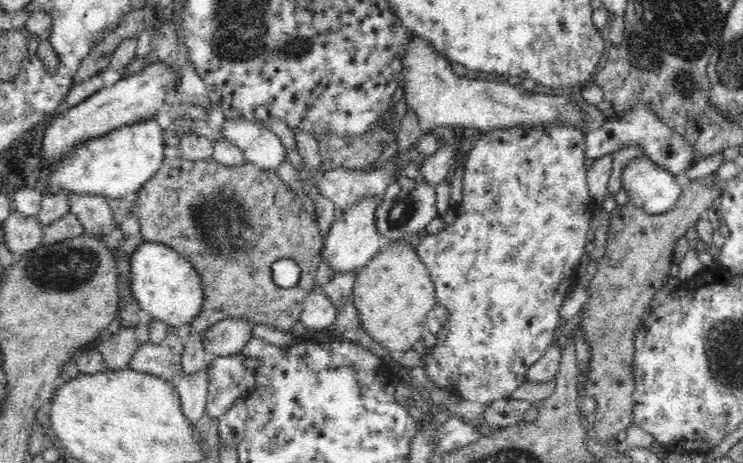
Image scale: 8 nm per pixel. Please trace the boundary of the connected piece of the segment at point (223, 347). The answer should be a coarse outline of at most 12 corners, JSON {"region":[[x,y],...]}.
{"region":[[243,318],[203,332],[213,358],[240,353],[254,325]]}

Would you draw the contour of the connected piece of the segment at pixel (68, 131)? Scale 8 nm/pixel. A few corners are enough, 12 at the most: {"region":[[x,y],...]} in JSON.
{"region":[[146,62],[45,124],[44,168],[157,116],[177,72]]}

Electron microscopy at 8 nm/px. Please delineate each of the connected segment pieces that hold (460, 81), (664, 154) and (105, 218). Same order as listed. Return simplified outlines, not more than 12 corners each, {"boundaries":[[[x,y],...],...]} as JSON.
{"boundaries":[[[421,37],[402,86],[422,136],[437,126],[490,132],[574,125],[570,94],[470,80]],[[643,106],[585,133],[597,159],[638,146],[678,178],[692,147]],[[70,194],[83,235],[100,239],[116,227],[106,197]]]}

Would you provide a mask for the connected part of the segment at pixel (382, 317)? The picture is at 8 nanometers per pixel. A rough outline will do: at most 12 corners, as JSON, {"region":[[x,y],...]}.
{"region":[[416,241],[358,270],[363,329],[397,356],[427,331],[437,298]]}

